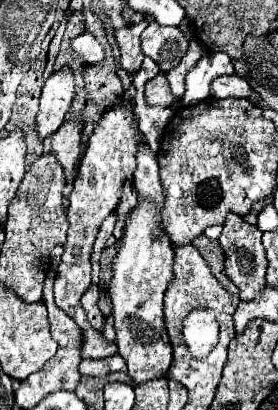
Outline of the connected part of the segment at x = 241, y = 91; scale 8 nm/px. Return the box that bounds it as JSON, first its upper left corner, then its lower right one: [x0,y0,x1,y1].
[211,76,251,98]

